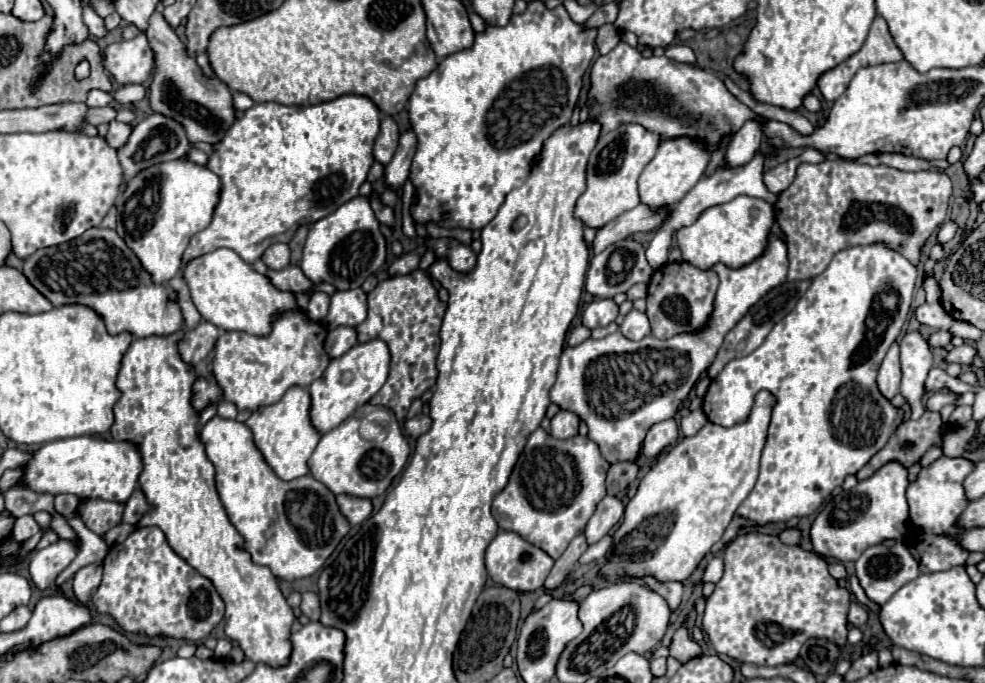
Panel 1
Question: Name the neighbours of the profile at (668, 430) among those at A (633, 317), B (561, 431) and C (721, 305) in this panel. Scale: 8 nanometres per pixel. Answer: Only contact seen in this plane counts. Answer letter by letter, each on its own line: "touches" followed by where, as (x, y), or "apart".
A: apart
B: apart
C: touches (649, 429)

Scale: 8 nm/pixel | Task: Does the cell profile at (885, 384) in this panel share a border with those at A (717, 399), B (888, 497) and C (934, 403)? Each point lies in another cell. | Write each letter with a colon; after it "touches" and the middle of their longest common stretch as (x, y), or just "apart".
A: touches (877, 373)
B: apart
C: apart

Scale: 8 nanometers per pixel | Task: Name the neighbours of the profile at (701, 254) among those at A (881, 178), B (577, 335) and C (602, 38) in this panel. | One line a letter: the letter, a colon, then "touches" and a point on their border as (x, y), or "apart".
A: touches (773, 213)
B: apart
C: apart

